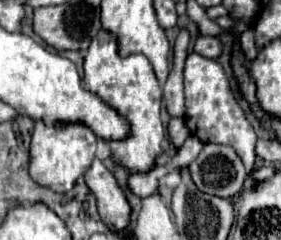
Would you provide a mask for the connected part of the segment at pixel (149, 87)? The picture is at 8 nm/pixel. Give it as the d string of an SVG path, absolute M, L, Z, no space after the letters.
M100 30L96 38L91 40L88 56L84 60L84 88L114 108L130 124L130 132L124 140L106 140L106 146L112 152L110 158L132 174L150 172L156 166L156 158L162 154L164 128L160 122L162 88L148 58L142 54L120 58L114 36Z

